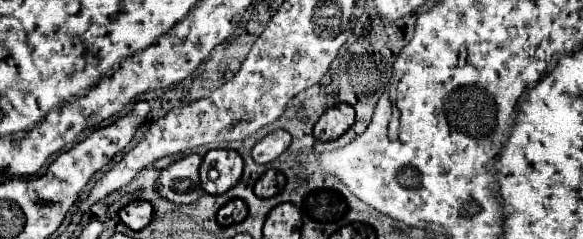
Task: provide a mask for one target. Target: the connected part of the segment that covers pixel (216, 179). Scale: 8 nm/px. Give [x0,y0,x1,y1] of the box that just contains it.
[202,151,244,195]

